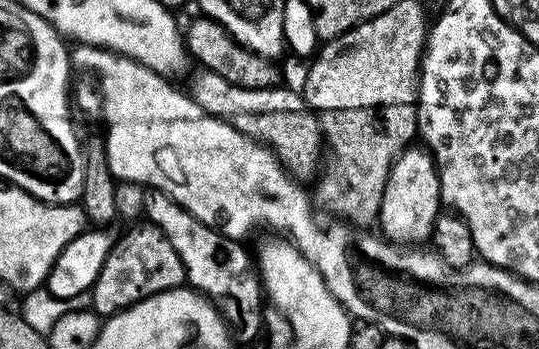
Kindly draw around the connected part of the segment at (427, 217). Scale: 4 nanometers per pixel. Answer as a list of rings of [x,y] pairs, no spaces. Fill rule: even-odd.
[[[408,149],[395,160],[381,201],[377,227],[395,244],[419,245],[430,240],[435,219],[441,214],[439,170],[435,168],[435,160],[426,150],[418,150]]]

